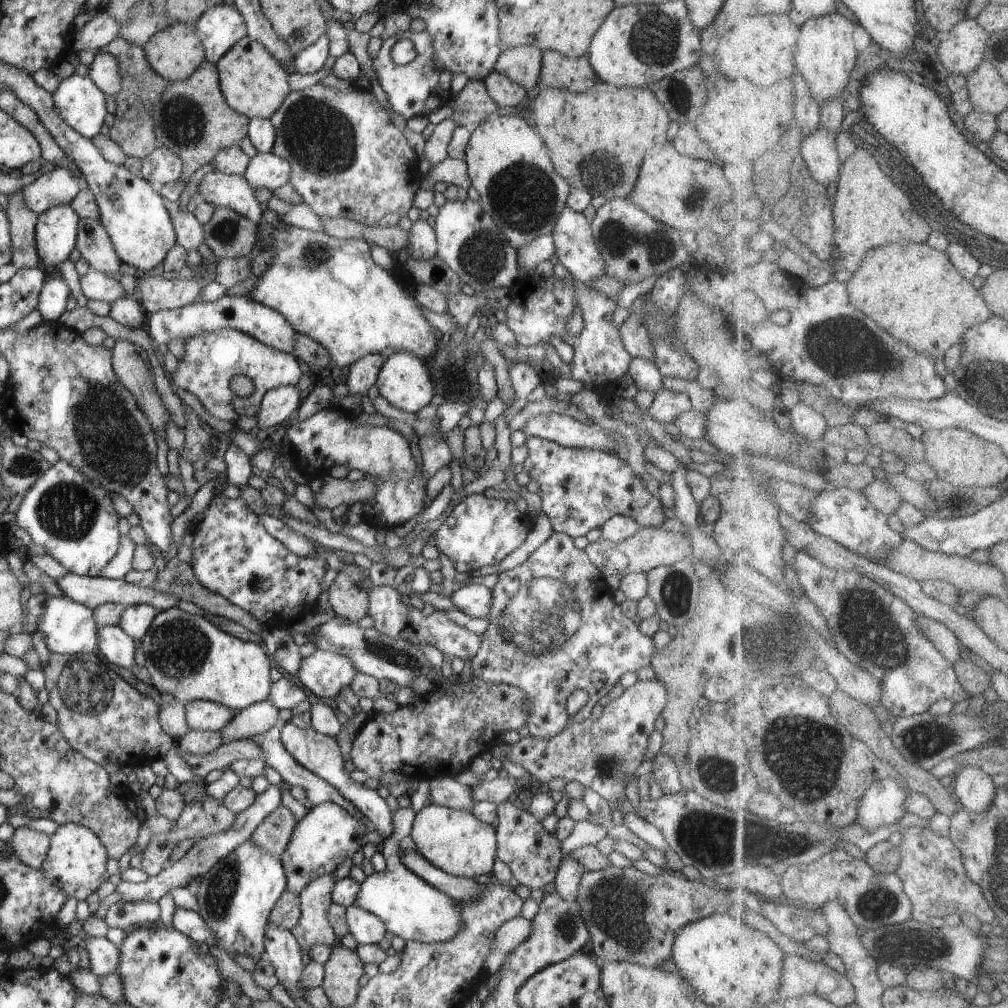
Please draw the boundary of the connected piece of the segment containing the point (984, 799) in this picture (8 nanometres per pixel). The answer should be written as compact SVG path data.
M966 767L957 777L954 792L962 806L974 813L988 811L999 792L991 774L979 767Z

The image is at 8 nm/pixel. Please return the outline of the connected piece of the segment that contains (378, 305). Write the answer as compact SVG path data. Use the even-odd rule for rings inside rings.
M262 221L256 228L256 240L264 244L264 251L274 249L274 256L249 297L282 314L298 334L308 336L324 346L338 368L350 366L366 354L389 357L398 352L407 352L423 360L434 354L439 340L436 338L437 329L426 320L420 305L417 306L412 289L414 283L405 265L386 270L374 262L371 246L364 240L338 240L330 238L324 231L294 227L283 221Z

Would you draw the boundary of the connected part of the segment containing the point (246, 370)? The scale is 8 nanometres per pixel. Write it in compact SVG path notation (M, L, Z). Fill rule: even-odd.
M232 328L202 332L184 343L185 353L178 358L175 372L168 374L172 384L200 400L210 418L227 420L233 424L240 416L256 416L263 396L279 386L296 386L306 373L306 368L292 354L274 350L259 340ZM236 374L248 376L256 389L247 398L241 398L230 389L229 380Z

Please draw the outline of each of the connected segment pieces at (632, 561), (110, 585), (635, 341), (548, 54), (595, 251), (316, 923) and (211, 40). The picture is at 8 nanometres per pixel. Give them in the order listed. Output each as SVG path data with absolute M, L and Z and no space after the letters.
M640 527L631 538L620 543L599 539L589 543L584 550L588 559L606 578L609 576L625 576L629 573L648 573L660 566L671 565L680 558L688 558L688 540L683 534L666 532L655 527Z
M71 572L64 574L62 578L55 579L58 588L62 590L63 594L78 602L78 604L84 604L88 608L94 610L98 606L106 603L122 604L122 606L129 607L138 604L150 604L158 610L168 610L178 606L178 598L172 596L172 594L160 594L156 590L152 590L152 587L134 586L134 584L126 582L124 579L110 579L104 577L88 577L80 576Z
M636 316L629 317L619 326L622 344L632 357L644 358L654 362L654 348L646 326Z
M544 51L542 72L538 85L527 92L527 100L534 99L544 88L565 89L574 93L587 92L598 76L588 63L587 56L566 57L557 51Z
M565 206L555 224L552 236L556 248L555 262L562 263L562 266L570 272L575 280L588 283L595 280L595 278L600 279L604 276L607 263L599 252L599 249L595 246L591 224L584 214Z
M326 874L312 880L298 895L301 904L301 915L298 924L291 928L302 950L302 962L307 966L311 960L308 950L316 944L334 947L339 938L328 920L328 910L332 906L331 896L334 884L338 878L333 874Z
M220 2L214 8L208 8L195 26L204 48L206 61L216 63L239 40L247 36L247 26L238 8Z

